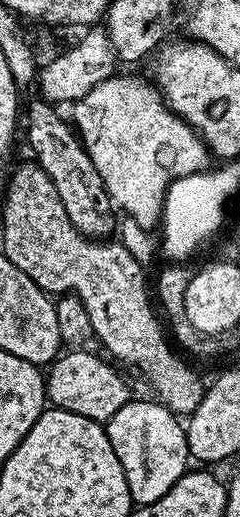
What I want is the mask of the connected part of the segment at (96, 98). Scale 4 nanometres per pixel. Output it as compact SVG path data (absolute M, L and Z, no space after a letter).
M115 73L110 78L100 81L96 89L89 91L83 99L74 104L72 123L83 146L86 147L88 157L92 159L103 179L103 185L113 206L149 229L159 226L170 183L182 175L196 174L211 166L212 156L201 135L185 119L174 114L166 106L162 92L153 82L145 83L138 75Z

